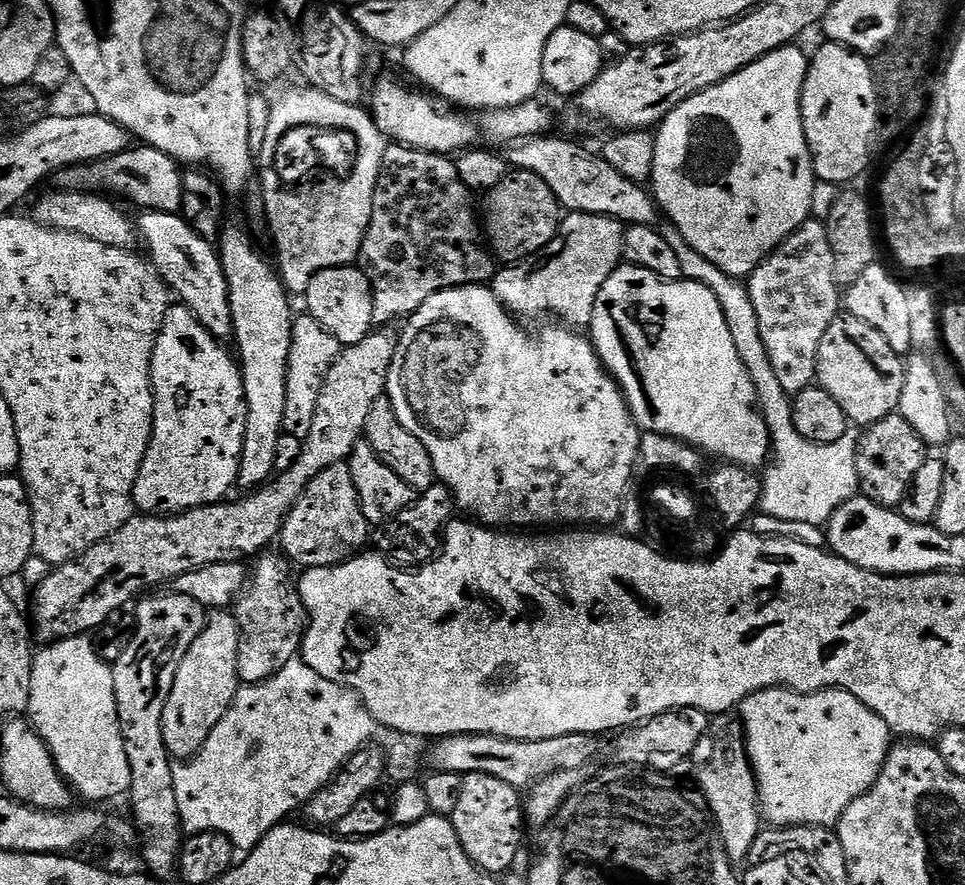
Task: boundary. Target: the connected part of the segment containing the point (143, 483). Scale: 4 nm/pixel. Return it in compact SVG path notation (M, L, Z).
M179 302L169 307L152 355L152 437L132 491L132 503L141 513L171 516L203 504L218 504L237 483L246 434L244 380L233 353L231 356L224 348L227 347L204 329L190 309Z

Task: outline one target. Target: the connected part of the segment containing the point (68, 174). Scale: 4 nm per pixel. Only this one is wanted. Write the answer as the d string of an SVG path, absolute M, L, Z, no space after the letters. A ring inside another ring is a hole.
M129 146L117 156L107 156L92 164L73 164L70 168L64 168L56 173L54 183L60 190L97 194L105 192L121 201L129 200L130 203L137 204L137 209L140 210L179 213L182 206L183 177L184 172L178 161L162 154L162 150L147 146Z

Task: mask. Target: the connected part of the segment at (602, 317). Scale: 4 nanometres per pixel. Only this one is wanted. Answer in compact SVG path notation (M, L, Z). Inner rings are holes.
M627 262L621 263L619 268L606 278L606 286L598 290L598 302L594 302L594 314L590 325L590 339L596 347L600 360L612 375L616 385L628 403L628 409L636 420L636 425L644 432L653 432L663 436L672 436L675 440L682 440L691 444L693 448L709 457L721 456L721 461L729 464L740 464L743 468L753 470L767 465L770 460L770 437L768 434L768 421L764 419L756 403L756 387L738 354L738 346L734 346L734 338L730 338L730 326L726 326L726 318L722 314L722 306L718 306L718 298L706 287L693 280L660 280L650 270L642 270L638 266Z

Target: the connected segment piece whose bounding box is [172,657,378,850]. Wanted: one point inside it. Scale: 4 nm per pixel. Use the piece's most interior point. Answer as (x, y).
(281, 741)

